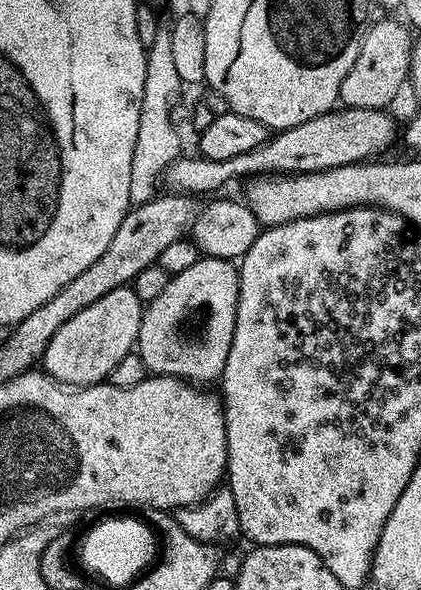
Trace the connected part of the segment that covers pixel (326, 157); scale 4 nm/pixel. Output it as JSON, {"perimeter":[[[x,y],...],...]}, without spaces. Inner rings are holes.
{"perimeter":[[[342,108],[333,112],[326,112],[323,116],[312,118],[308,122],[300,122],[300,126],[292,126],[275,131],[267,139],[266,143],[256,146],[256,150],[248,150],[248,154],[239,154],[236,158],[224,158],[223,160],[207,160],[201,154],[183,155],[172,161],[166,170],[164,184],[174,194],[203,194],[202,192],[214,192],[217,188],[225,186],[229,180],[237,176],[253,178],[270,174],[293,174],[295,172],[327,172],[336,166],[345,164],[361,164],[369,161],[377,152],[382,152],[393,140],[396,140],[396,128],[394,132],[394,120],[389,111],[377,108],[376,110],[360,110],[359,108]]]}

